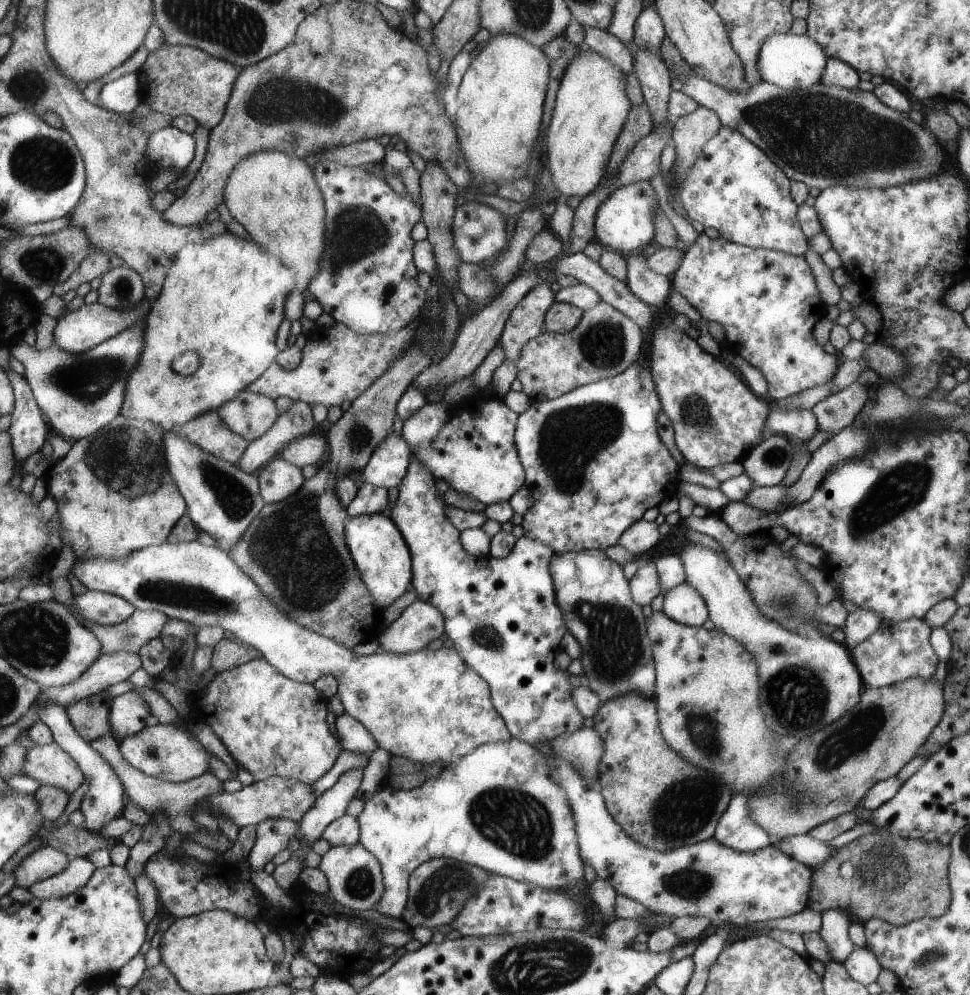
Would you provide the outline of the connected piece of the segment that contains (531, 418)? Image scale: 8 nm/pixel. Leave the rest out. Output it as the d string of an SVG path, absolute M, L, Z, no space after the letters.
M639 364L632 365L623 370L622 373L579 386L555 399L533 401L529 408L518 416L517 425L514 429L514 446L517 448L519 459L526 472L526 488L533 498L533 506L529 506L529 512L523 514L521 528L524 536L539 542L546 543L558 553L579 552L581 550L601 550L615 545L622 534L634 525L635 520L641 519L641 514L647 508L657 507L667 498L675 497L680 485L678 478L679 464L671 458L669 448L662 443L658 435L658 416L662 412L662 402L657 393L657 384L648 365L639 367Z

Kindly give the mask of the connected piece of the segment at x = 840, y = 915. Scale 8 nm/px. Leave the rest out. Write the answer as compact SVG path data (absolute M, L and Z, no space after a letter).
M843 908L823 910L820 913L818 932L819 937L829 948L831 959L841 964L855 948L848 938L850 923L846 913L847 910Z

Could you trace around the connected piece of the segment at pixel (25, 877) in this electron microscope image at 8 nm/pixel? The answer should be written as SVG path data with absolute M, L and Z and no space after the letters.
M41 845L38 850L24 858L14 870L14 885L29 891L35 882L61 874L69 864L71 858L66 856L65 852L48 845Z

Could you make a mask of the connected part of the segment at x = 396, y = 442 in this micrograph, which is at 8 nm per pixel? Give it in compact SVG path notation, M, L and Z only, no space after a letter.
M391 431L371 454L366 467L361 470L365 482L385 489L398 487L405 476L410 454L411 450L402 436Z

